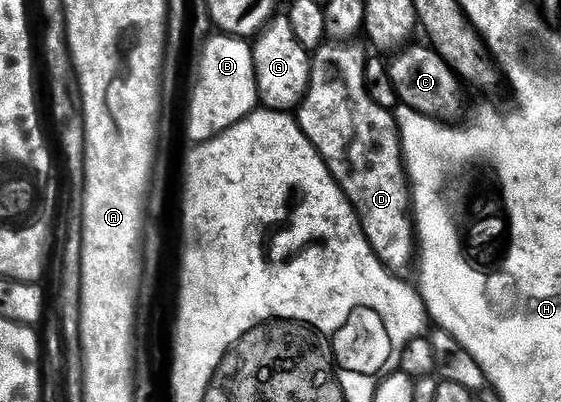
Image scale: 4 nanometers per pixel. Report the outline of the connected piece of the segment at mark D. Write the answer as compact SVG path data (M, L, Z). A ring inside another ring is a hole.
M311 61L310 90L296 111L304 136L320 152L332 176L348 196L358 219L362 222L362 235L389 270L406 272L416 258L416 231L412 217L412 191L402 157L402 135L398 133L395 115L376 102L369 94L365 82L345 73L331 73L328 64Z

